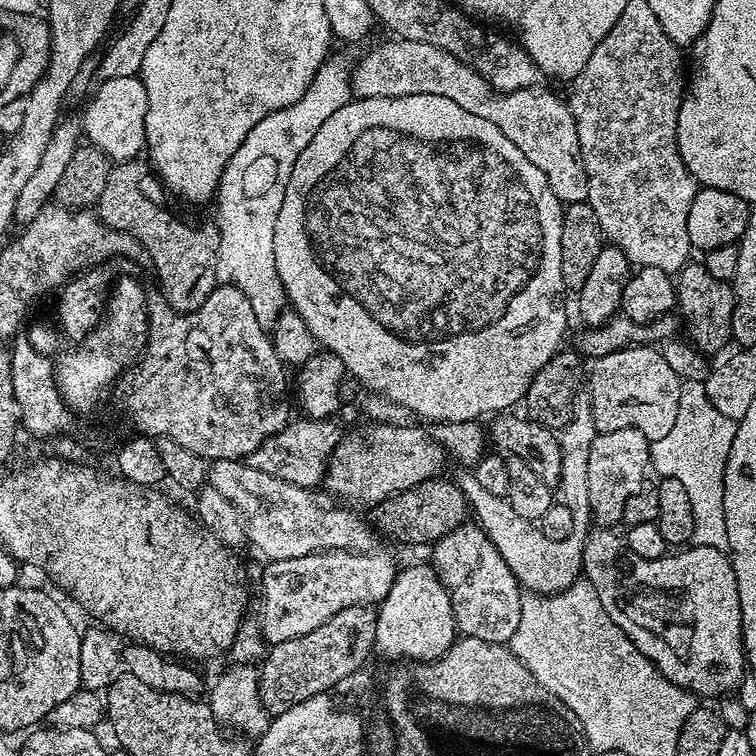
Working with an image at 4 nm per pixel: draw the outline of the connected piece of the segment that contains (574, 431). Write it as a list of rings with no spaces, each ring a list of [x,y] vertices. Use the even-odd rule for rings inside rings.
[[[577,395],[572,417],[558,432],[562,452],[558,494],[560,502],[570,511],[570,518],[573,519],[570,534],[561,540],[546,538],[546,534],[542,534],[542,530],[533,521],[522,518],[517,512],[512,511],[508,499],[498,494],[490,494],[475,478],[472,470],[460,470],[460,473],[454,476],[455,484],[468,499],[475,523],[480,525],[480,529],[490,538],[490,542],[494,542],[498,554],[502,554],[502,562],[510,566],[521,589],[529,593],[565,592],[569,586],[581,579],[584,567],[584,543],[588,537],[590,525],[593,523],[587,468],[590,463],[590,446],[594,446],[594,438],[597,434],[592,403],[587,395]]]

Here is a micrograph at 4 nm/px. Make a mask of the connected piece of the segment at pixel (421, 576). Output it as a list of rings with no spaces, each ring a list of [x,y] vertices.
[[[427,563],[401,567],[396,573],[396,581],[390,586],[386,598],[380,601],[376,613],[377,653],[389,656],[392,662],[427,662],[437,660],[458,638],[458,629],[450,606],[448,591],[442,586],[436,572]]]

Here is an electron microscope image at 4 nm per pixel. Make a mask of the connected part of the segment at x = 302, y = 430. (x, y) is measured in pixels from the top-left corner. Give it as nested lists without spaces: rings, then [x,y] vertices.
[[[307,418],[293,419],[285,424],[284,428],[278,430],[272,436],[266,437],[260,443],[255,452],[250,456],[251,463],[256,465],[258,470],[263,470],[265,474],[274,474],[274,478],[282,478],[286,482],[294,482],[294,486],[313,489],[316,484],[319,485],[324,477],[328,466],[328,460],[332,456],[332,451],[342,439],[342,432],[335,428],[331,419],[312,420]]]

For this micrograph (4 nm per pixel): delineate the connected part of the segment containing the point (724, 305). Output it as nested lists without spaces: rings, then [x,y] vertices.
[[[689,262],[684,265],[683,268],[680,269],[679,272],[675,273],[674,276],[674,283],[676,287],[676,302],[675,307],[678,309],[679,315],[682,317],[684,315],[684,320],[688,323],[688,335],[687,339],[690,341],[692,347],[696,348],[697,351],[703,354],[711,354],[710,352],[720,352],[723,350],[727,344],[730,344],[732,340],[732,315],[734,314],[734,294],[732,293],[732,286],[729,281],[726,280],[719,280],[718,278],[714,278],[713,274],[710,274],[710,270],[707,269],[707,266],[703,262]]]

